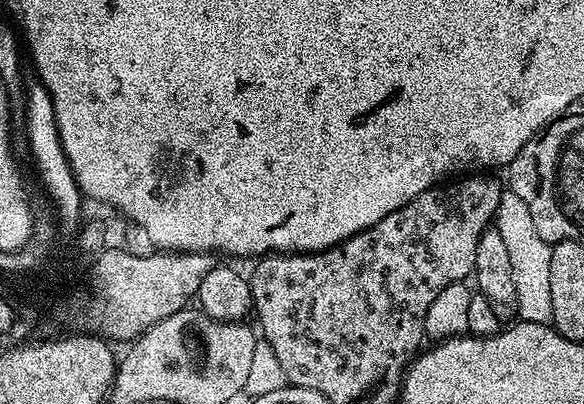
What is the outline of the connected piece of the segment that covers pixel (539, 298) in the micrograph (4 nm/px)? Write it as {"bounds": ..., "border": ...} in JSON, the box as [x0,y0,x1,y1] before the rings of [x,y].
{"bounds":[495,190,553,325],"border":[[[508,190],[502,191],[495,217],[495,227],[504,245],[508,249],[508,257],[514,267],[515,286],[518,288],[518,306],[521,320],[536,324],[552,325],[551,314],[551,254],[553,245],[539,238],[539,230],[531,219],[531,210],[519,198],[519,194]]]}

